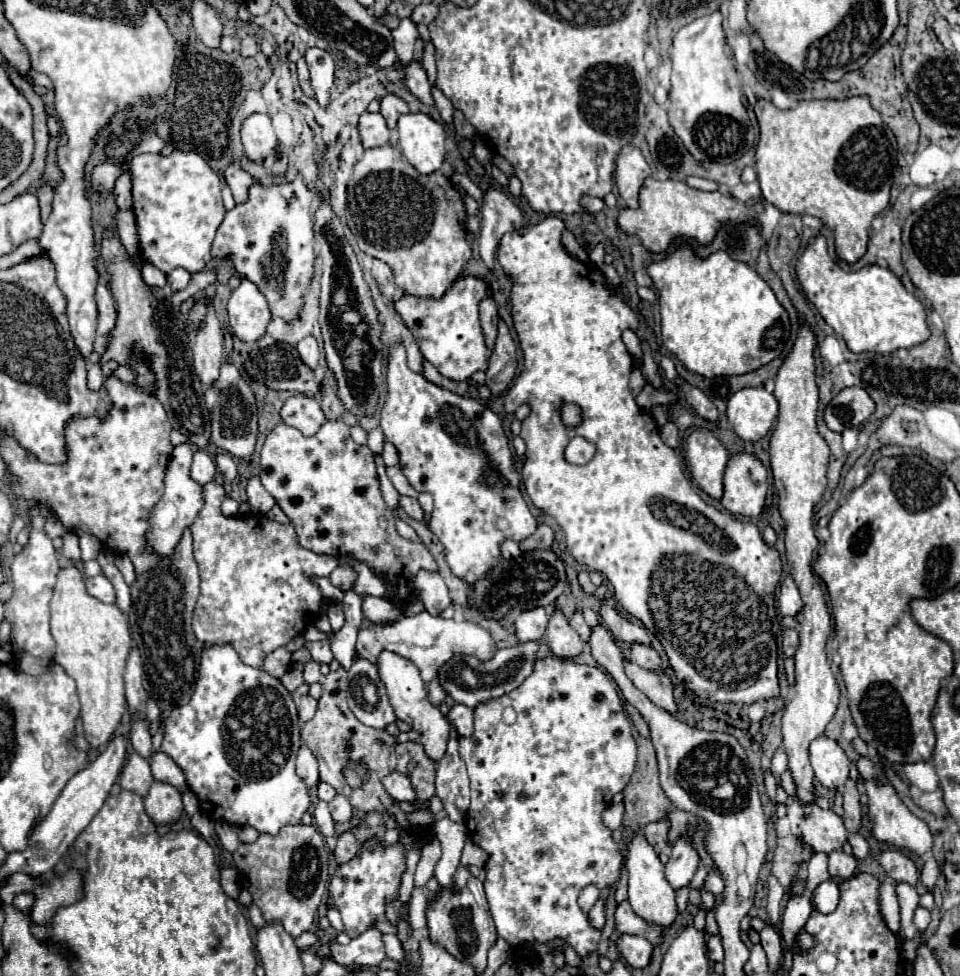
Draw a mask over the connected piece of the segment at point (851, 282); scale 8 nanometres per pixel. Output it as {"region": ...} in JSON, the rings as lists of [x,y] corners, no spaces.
{"region":[[[819,235],[799,257],[797,279],[825,323],[845,339],[853,353],[891,353],[899,347],[909,349],[929,337],[923,305],[903,287],[901,279],[891,269],[865,265],[859,271],[843,271],[829,257],[823,235]]]}

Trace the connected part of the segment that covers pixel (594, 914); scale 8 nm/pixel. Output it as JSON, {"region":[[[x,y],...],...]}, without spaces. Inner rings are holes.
{"region":[[[603,893],[599,897],[599,901],[593,905],[593,909],[589,911],[589,919],[593,923],[593,927],[601,929],[605,925],[605,901],[607,901],[607,893]]]}

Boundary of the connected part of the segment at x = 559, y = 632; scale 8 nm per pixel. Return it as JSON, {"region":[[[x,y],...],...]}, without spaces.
{"region":[[[553,611],[547,625],[547,643],[555,657],[559,659],[575,659],[583,651],[583,641],[571,629],[567,617],[561,611]]]}

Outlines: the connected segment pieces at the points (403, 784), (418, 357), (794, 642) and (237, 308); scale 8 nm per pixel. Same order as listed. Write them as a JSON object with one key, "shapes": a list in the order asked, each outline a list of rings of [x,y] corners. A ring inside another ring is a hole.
{"shapes":[[[[397,771],[389,773],[383,779],[383,787],[395,801],[417,801],[417,791],[413,789],[413,783],[409,781],[409,777],[405,777],[403,773],[397,773]]],[[[407,337],[407,339],[403,339],[403,345],[405,345],[405,349],[407,349],[407,363],[409,363],[409,369],[421,373],[423,355],[421,355],[421,351],[419,351],[415,339],[413,339],[413,337]]],[[[783,629],[783,657],[793,657],[799,645],[799,637],[795,629]]],[[[243,279],[239,283],[239,287],[231,293],[227,311],[231,329],[241,341],[249,343],[265,335],[265,329],[271,319],[269,305],[261,291],[251,281]]]]}

